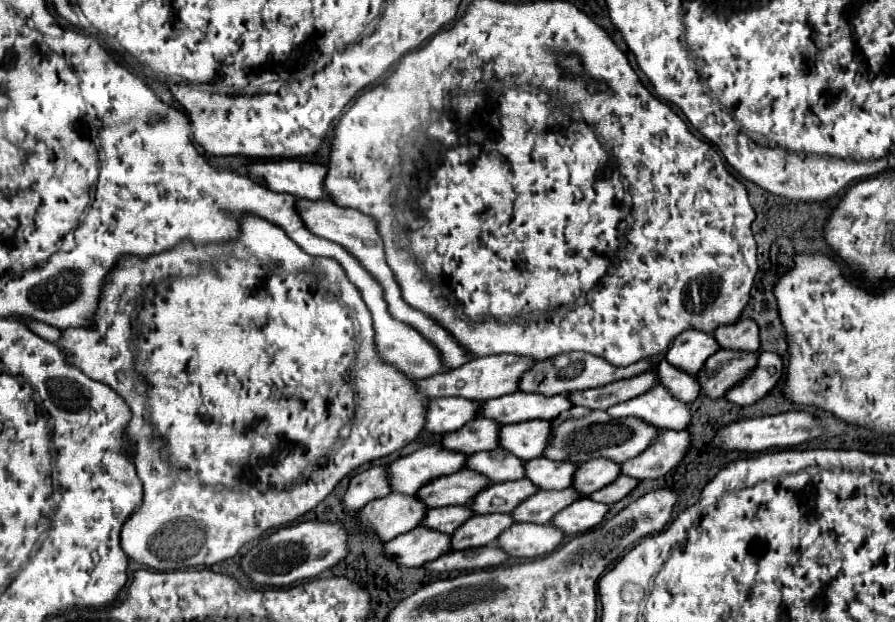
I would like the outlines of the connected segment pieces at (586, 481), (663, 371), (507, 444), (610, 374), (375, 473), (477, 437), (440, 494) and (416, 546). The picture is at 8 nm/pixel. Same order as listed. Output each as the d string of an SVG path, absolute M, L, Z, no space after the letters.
M590 460L586 464L580 464L574 474L574 488L582 492L584 496L590 496L592 492L612 484L616 476L620 474L620 464L614 464L612 460Z
M662 360L658 364L658 378L660 384L666 386L678 400L694 402L702 394L702 390L698 388L698 376L690 376L688 372L670 366L668 360Z
M528 420L526 424L510 424L500 428L500 446L524 462L542 456L546 444L550 444L548 420Z
M568 352L568 354L558 354L552 360L540 362L534 370L526 372L522 376L520 390L522 392L540 392L540 394L546 394L546 396L566 394L566 392L580 392L580 390L588 390L588 388L600 388L600 386L610 384L614 380L632 378L636 374L642 374L646 370L650 370L652 364L654 364L654 358L646 358L646 360L640 360L638 364L630 364L626 368L618 368L614 364L606 364L606 360L602 360L602 358L594 356L594 354Z
M370 466L350 480L348 492L344 496L344 506L346 510L358 510L370 500L388 496L390 492L392 488L388 480L388 466Z
M476 418L466 426L462 426L458 432L446 434L442 440L442 446L464 454L494 450L498 446L498 428L500 424L494 424L494 420Z
M460 470L450 476L440 476L422 486L416 496L428 504L428 508L440 508L450 504L468 504L482 488L490 486L490 480L476 476L478 472Z
M418 526L386 544L386 554L402 566L424 566L450 552L450 534Z

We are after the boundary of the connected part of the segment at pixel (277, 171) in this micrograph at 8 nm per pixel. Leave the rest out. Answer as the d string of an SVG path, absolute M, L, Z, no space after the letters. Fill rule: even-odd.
M280 160L280 162L258 162L248 166L248 174L274 192L294 194L306 200L330 198L322 180L326 180L326 166L310 164L300 160Z

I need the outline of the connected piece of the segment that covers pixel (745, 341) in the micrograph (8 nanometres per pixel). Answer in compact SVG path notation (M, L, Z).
M738 320L734 324L726 324L714 332L720 348L730 350L758 350L760 336L754 320Z

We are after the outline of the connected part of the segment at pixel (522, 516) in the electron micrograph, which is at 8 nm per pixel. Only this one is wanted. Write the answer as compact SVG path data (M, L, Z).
M564 488L560 492L536 492L530 498L526 498L520 506L514 508L514 520L516 522L534 522L534 524L548 524L562 508L570 506L574 500L580 500L584 496L578 496L578 492L574 492L574 488Z

